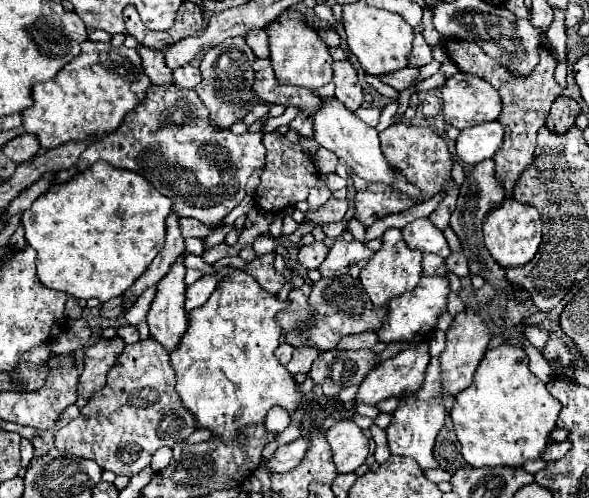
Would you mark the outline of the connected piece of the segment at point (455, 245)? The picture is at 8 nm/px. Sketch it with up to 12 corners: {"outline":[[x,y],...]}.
{"outline":[[451,226],[443,230],[451,256],[447,268],[461,276],[469,276],[467,258],[461,250],[457,234]]}

